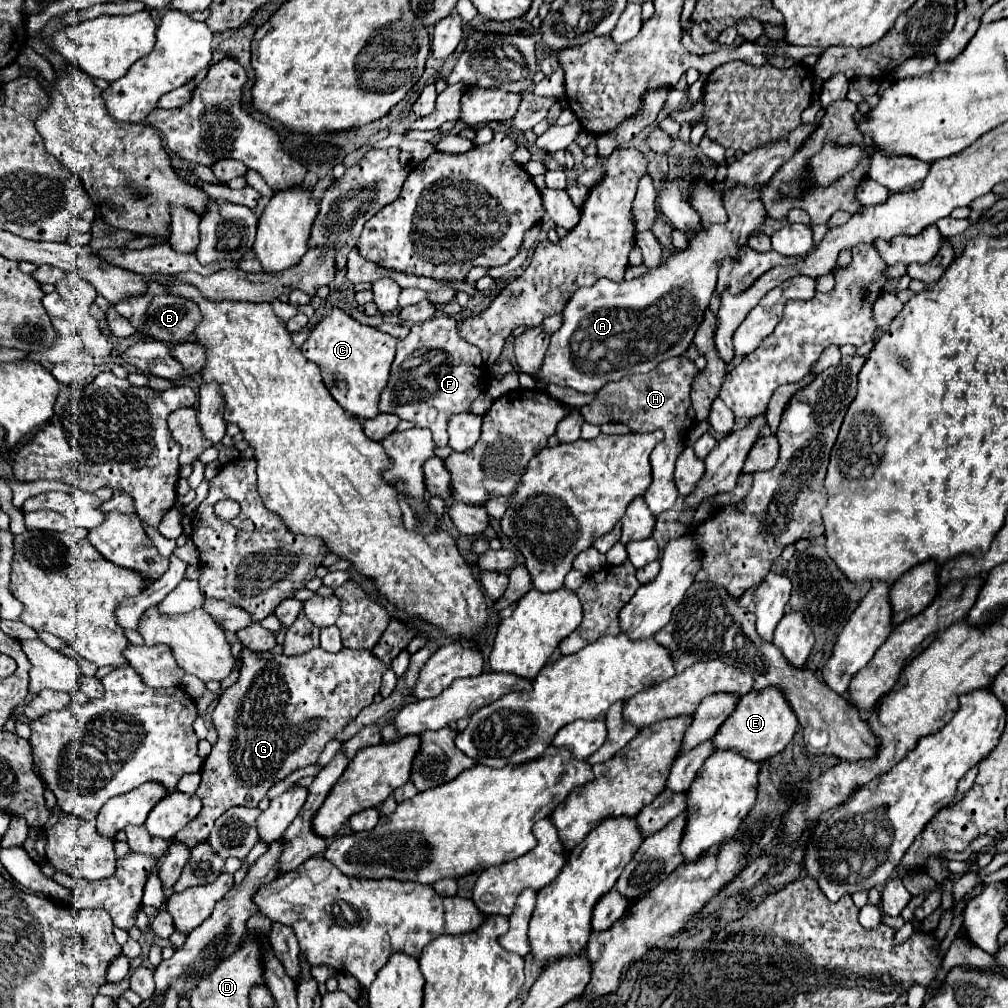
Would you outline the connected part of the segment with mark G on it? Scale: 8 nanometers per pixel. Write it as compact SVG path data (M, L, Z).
M242 649L242 669L238 681L228 687L212 713L212 721L218 733L218 741L212 745L212 753L202 765L202 781L196 795L202 801L200 815L190 821L180 833L176 833L178 843L186 847L196 847L208 841L214 821L230 807L258 807L260 799L266 797L268 789L278 781L286 779L296 769L316 763L320 749L338 733L350 719L354 719L364 707L368 707L380 689L380 677L386 665L380 665L370 651L342 649L338 653L328 653L322 649L312 649L302 657L266 655Z

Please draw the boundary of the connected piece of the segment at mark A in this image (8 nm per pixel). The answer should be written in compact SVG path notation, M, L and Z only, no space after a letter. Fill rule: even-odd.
M764 183L756 185L732 185L724 191L722 203L728 213L728 221L724 225L710 225L702 227L690 241L684 251L678 251L670 255L660 267L646 271L644 275L632 279L632 281L608 281L598 279L590 287L580 287L564 307L562 315L562 327L552 333L546 357L538 373L532 377L536 381L542 381L544 385L562 385L570 387L580 393L598 393L606 383L620 381L622 377L636 375L636 373L650 373L666 359L678 357L688 351L696 329L700 327L700 321L704 319L704 311L710 305L712 291L716 287L716 275L724 259L738 259L738 253L742 247L746 247L750 235L758 231L758 227L764 223L766 209L760 199Z

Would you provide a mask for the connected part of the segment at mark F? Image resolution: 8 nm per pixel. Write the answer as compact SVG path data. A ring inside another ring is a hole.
M446 315L412 325L408 337L398 341L390 381L380 393L378 403L380 413L392 413L400 419L414 421L418 427L430 429L438 447L448 445L448 417L470 411L470 403L474 397L484 393L488 379L488 369L480 357L480 351L458 335L456 325L458 321Z

